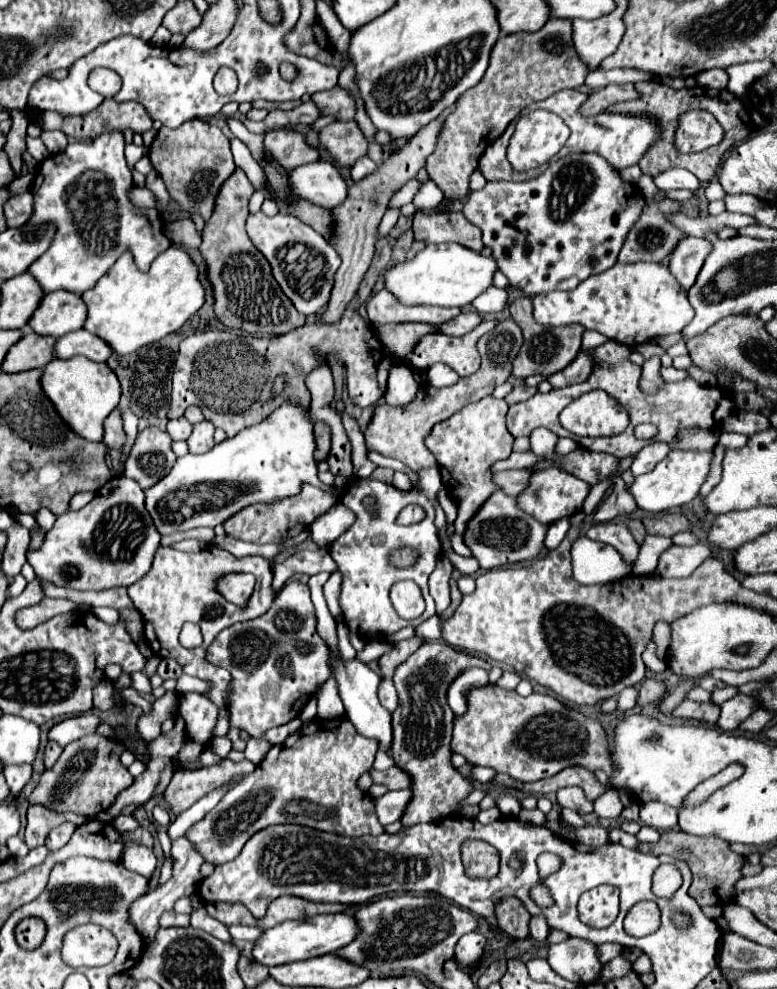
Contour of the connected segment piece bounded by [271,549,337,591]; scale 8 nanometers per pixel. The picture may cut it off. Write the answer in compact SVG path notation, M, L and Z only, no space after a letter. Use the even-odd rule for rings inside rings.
M317 549L317 551L297 551L291 557L287 557L283 563L275 563L271 561L271 569L273 569L273 589L279 591L283 587L283 583L295 575L295 573L307 573L307 575L315 575L321 571L327 573L335 573L335 561L331 559L329 551L325 549Z

